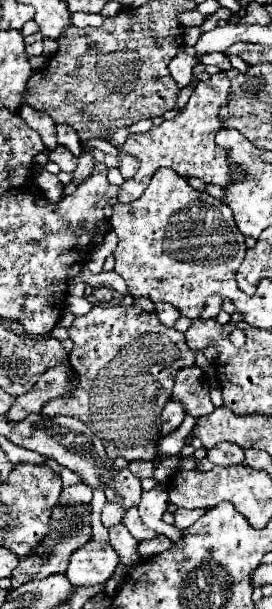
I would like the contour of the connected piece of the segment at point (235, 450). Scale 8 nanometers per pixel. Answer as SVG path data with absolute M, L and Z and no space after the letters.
M220 442L214 448L206 450L206 458L212 464L220 464L220 466L224 466L224 464L242 464L244 462L242 448L238 444L232 444L232 442Z

